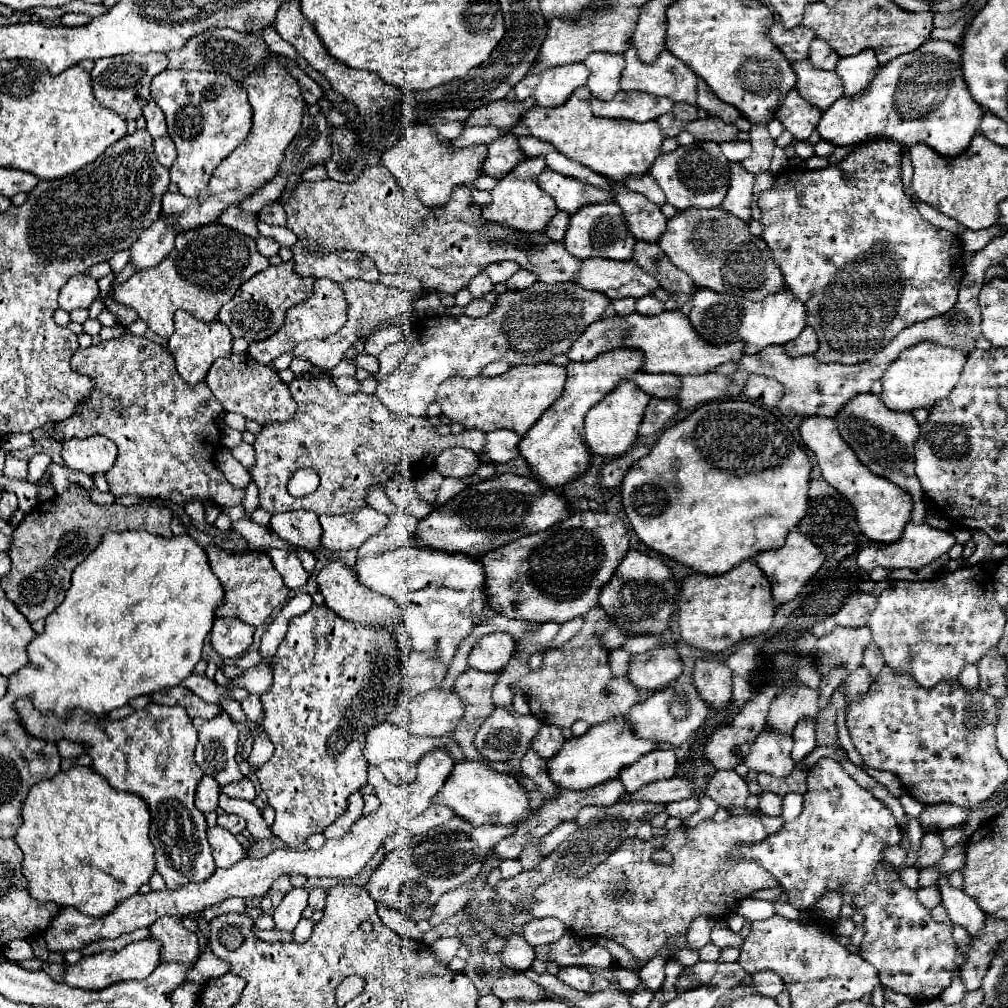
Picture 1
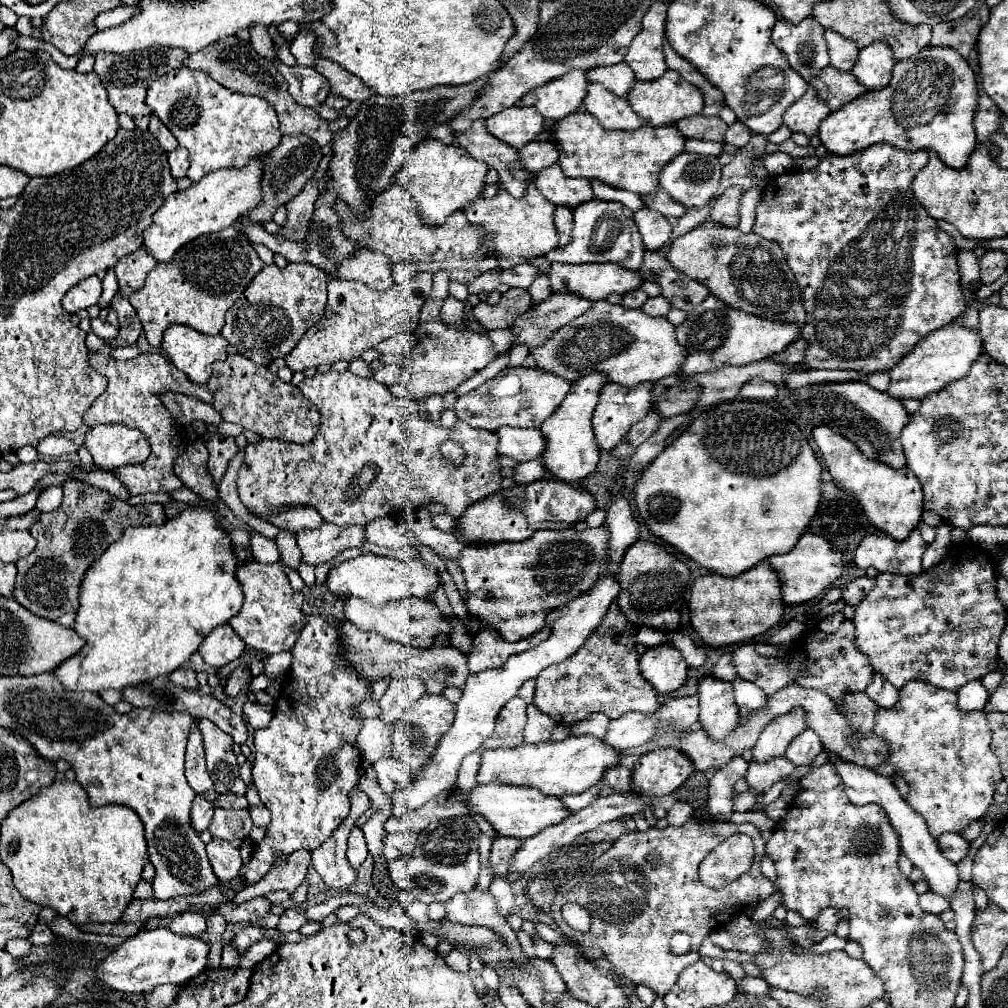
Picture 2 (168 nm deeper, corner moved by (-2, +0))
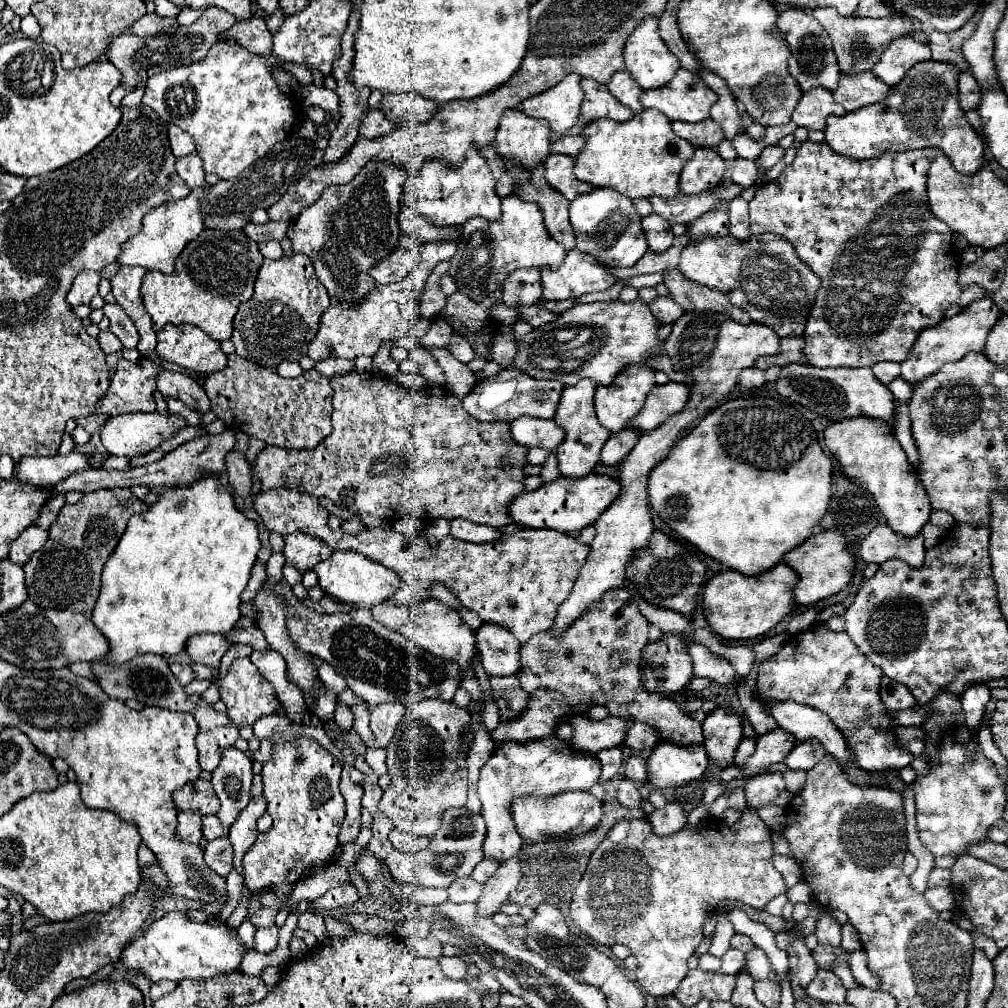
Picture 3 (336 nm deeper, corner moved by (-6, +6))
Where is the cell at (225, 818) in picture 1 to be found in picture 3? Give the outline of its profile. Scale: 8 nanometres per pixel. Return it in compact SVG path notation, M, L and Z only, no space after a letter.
M206 815L206 817L204 817L202 833L204 833L204 837L206 837L208 841L212 841L212 839L216 839L216 837L228 835L228 833L230 833L230 827L224 827L216 815Z

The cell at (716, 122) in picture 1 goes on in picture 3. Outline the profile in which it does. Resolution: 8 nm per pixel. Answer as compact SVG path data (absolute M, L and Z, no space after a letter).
M704 119L700 123L674 121L672 129L678 137L688 139L694 147L716 147L724 139L724 131L714 119Z

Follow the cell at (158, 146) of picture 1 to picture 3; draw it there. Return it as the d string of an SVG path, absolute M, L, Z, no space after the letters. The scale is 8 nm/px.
M196 153L176 159L176 171L178 171L178 175L186 181L186 185L188 185L190 189L194 189L194 187L198 187L198 185L204 183L202 159L200 159Z

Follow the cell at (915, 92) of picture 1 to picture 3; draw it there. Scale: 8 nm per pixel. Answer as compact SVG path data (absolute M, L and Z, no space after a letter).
M924 61L912 65L900 85L892 87L880 103L850 111L846 115L830 115L826 119L826 143L832 151L852 159L872 159L886 151L908 151L922 147L942 149L956 171L976 173L984 163L982 139L966 121L956 99L956 79L960 67L946 61Z

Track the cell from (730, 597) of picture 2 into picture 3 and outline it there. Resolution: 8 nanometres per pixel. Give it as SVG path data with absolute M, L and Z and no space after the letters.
M786 563L748 577L738 571L720 571L704 587L704 615L712 629L722 639L754 639L774 629L794 609L794 585L798 575Z

